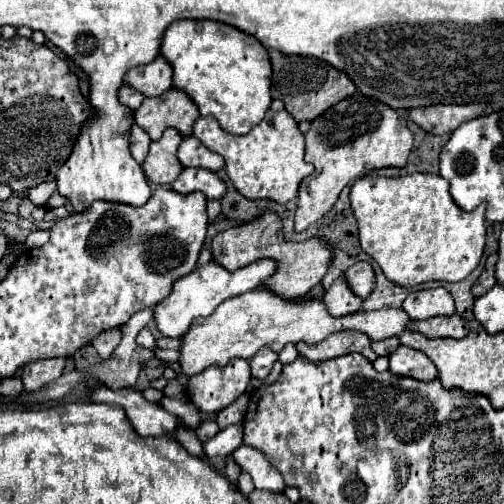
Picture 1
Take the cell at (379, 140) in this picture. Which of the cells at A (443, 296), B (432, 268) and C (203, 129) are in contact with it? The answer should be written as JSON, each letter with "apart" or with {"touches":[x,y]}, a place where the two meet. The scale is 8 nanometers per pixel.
{"A":"apart","B":{"touches":[360,177]},"C":{"touches":[308,163]}}

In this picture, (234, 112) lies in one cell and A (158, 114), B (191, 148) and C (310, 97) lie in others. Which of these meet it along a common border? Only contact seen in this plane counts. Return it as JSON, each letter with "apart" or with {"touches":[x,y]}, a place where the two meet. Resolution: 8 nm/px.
{"A":{"touches":[188,97]},"B":"apart","C":{"touches":[271,73]}}

